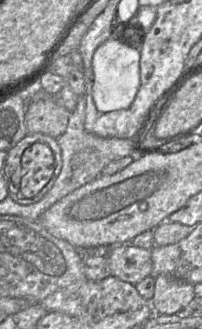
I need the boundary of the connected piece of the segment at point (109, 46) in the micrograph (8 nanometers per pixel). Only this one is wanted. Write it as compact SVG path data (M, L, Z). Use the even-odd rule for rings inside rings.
M109 38L94 52L92 67L94 73L93 100L99 112L111 112L128 108L140 86L140 51L115 38Z

